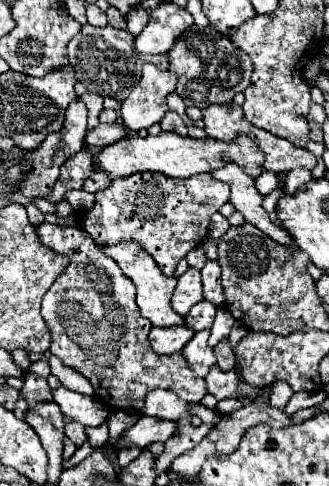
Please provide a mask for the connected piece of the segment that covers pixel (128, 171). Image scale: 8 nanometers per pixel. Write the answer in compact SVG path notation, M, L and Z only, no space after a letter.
M161 131L155 137L153 135L147 135L147 137L129 135L105 147L99 153L97 163L99 163L99 169L103 169L111 179L129 177L133 173L143 173L143 171L157 171L169 177L189 179L199 173L211 173L223 167L223 163L239 163L239 167L243 167L243 171L247 171L247 175L253 179L257 179L263 173L263 153L245 135L239 135L235 143L223 143L223 141L215 141L209 137L191 139L191 137L181 137L181 135L165 133L165 131Z

